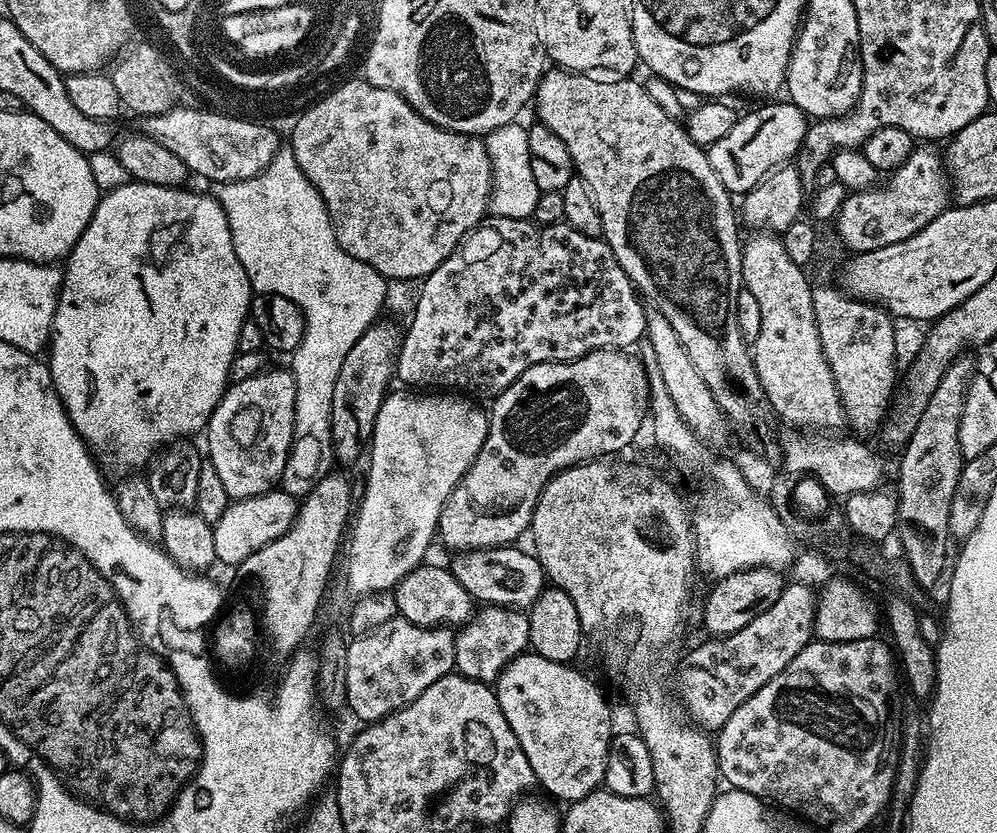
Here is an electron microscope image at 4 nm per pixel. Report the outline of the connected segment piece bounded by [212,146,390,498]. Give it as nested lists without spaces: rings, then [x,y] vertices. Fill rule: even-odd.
[[[285,146],[266,170],[254,178],[235,180],[230,183],[216,184],[213,196],[223,208],[230,222],[231,241],[235,254],[246,271],[255,293],[280,294],[290,298],[304,312],[304,333],[302,342],[291,353],[290,371],[296,380],[296,401],[294,402],[294,436],[291,450],[287,456],[287,466],[280,475],[281,491],[302,498],[308,494],[319,480],[319,472],[324,464],[333,461],[332,431],[330,430],[330,402],[334,398],[334,382],[350,346],[362,338],[362,334],[371,324],[377,323],[380,311],[384,308],[384,299],[388,296],[389,281],[384,279],[374,266],[346,254],[332,229],[332,219],[324,205],[324,199],[318,194],[313,183],[302,173],[297,160],[293,159],[291,147]]]

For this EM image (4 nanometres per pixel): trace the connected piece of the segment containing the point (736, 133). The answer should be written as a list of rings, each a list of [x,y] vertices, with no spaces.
[[[764,102],[761,108],[756,108],[753,112],[741,115],[734,122],[734,127],[722,138],[718,138],[718,142],[707,145],[708,161],[710,166],[714,166],[714,174],[718,174],[718,178],[722,182],[722,186],[726,186],[726,190],[733,194],[743,194],[749,192],[754,186],[758,186],[758,182],[762,182],[762,178],[774,168],[779,168],[781,164],[789,163],[803,149],[804,140],[808,136],[810,127],[809,117],[797,104],[791,102],[783,102],[784,104],[772,104],[776,102]]]

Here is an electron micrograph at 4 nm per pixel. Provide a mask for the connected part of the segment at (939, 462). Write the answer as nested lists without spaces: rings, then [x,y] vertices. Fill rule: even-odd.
[[[968,354],[957,356],[945,369],[926,408],[916,417],[908,440],[902,445],[904,453],[900,456],[900,488],[896,498],[900,511],[899,551],[909,564],[917,584],[925,590],[931,590],[939,582],[940,575],[941,580],[945,575],[944,563],[948,560],[950,543],[950,506],[965,463],[958,446],[958,422],[962,420],[962,406],[973,375],[972,360]]]

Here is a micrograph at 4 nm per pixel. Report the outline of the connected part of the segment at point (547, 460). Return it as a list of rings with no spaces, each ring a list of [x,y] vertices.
[[[603,348],[587,352],[576,360],[555,360],[554,362],[542,362],[538,366],[530,366],[512,385],[499,393],[491,401],[492,408],[488,412],[488,433],[486,440],[482,442],[482,450],[474,458],[474,462],[466,470],[466,474],[454,486],[450,498],[442,506],[440,526],[438,529],[439,543],[453,548],[453,553],[478,551],[484,548],[500,548],[504,545],[515,545],[520,535],[527,533],[532,527],[532,515],[534,506],[542,494],[542,490],[548,484],[552,476],[557,476],[562,468],[570,468],[574,464],[583,464],[586,460],[607,457],[609,454],[620,454],[624,447],[640,432],[640,408],[647,409],[650,404],[650,379],[644,373],[644,368],[632,357],[633,353],[619,348]]]

